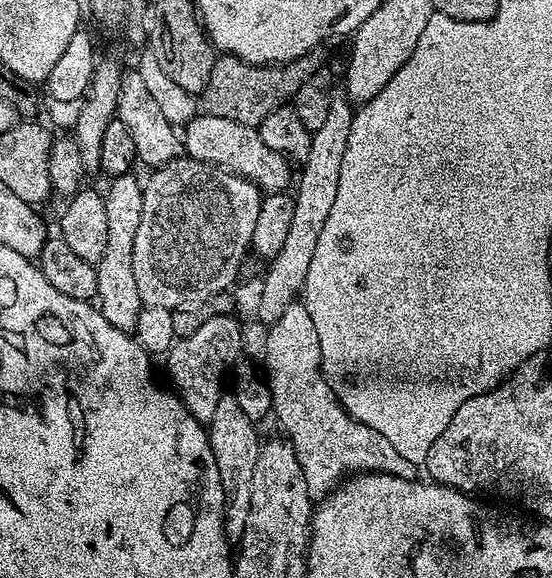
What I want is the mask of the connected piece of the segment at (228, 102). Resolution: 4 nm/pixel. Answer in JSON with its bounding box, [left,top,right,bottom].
[201,49,325,128]

